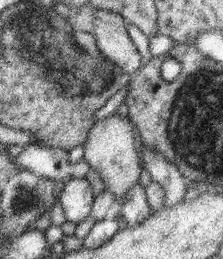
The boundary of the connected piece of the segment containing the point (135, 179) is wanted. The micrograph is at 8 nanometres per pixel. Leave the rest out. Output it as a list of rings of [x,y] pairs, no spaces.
[[[119,116],[94,122],[83,148],[83,159],[89,163],[90,169],[100,176],[106,190],[111,191],[115,201],[121,205],[122,198],[130,187],[134,184],[140,185],[140,173],[143,169],[135,126],[127,118],[120,119]]]

